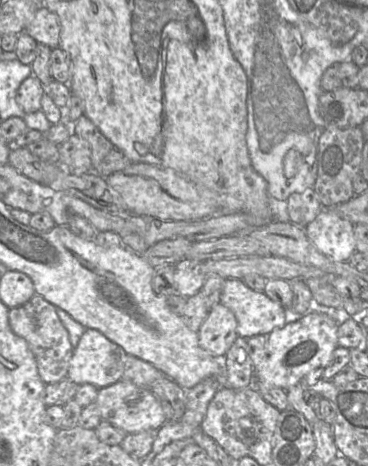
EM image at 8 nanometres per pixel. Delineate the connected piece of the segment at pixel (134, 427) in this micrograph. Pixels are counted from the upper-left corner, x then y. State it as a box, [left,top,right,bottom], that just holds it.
[95,380,167,434]

